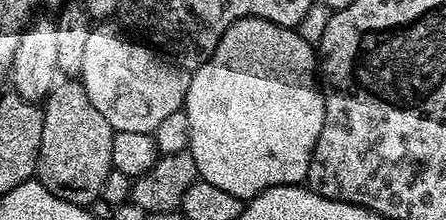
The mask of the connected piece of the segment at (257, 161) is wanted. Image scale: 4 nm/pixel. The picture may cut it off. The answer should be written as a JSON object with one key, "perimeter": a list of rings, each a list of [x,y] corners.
{"perimeter":[[[244,17],[231,27],[227,27],[227,31],[223,35],[223,39],[219,39],[219,47],[215,47],[211,59],[207,59],[207,63],[192,70],[187,87],[187,99],[184,107],[190,124],[187,152],[195,159],[198,178],[213,184],[214,187],[220,187],[222,191],[227,191],[227,195],[235,195],[242,199],[259,195],[263,191],[267,191],[267,187],[302,184],[309,170],[311,155],[315,151],[315,143],[319,143],[319,131],[323,131],[323,119],[325,118],[325,94],[319,88],[318,69],[319,61],[315,56],[314,46],[306,43],[296,28],[288,29],[258,17]]]}

